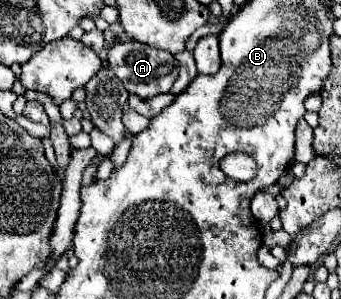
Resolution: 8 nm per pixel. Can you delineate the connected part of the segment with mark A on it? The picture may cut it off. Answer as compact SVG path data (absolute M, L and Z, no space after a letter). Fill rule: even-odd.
M133 41L115 43L109 49L107 61L109 61L109 69L125 83L127 91L141 95L141 99L149 99L149 97L155 97L159 93L169 93L169 89L173 87L173 83L179 75L179 63L169 51L145 47L143 43L133 43Z

